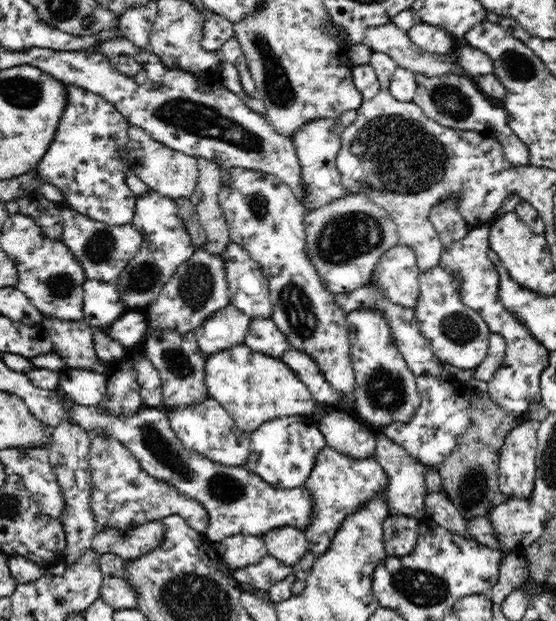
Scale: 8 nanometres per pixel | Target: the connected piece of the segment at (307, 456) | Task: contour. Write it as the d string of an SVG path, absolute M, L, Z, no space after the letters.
M311 415L277 417L250 433L249 460L244 467L275 488L299 488L304 486L315 456L325 445L326 440Z

